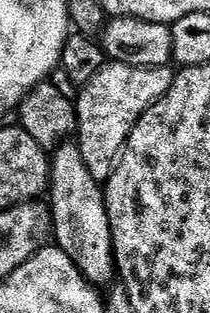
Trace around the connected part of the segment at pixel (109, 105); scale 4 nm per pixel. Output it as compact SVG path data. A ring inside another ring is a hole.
M111 62L97 72L91 83L82 87L80 94L83 95L77 98L77 145L91 177L100 184L106 183L114 174L133 128L159 103L159 99L167 95L172 81L172 71L167 68L146 70Z

